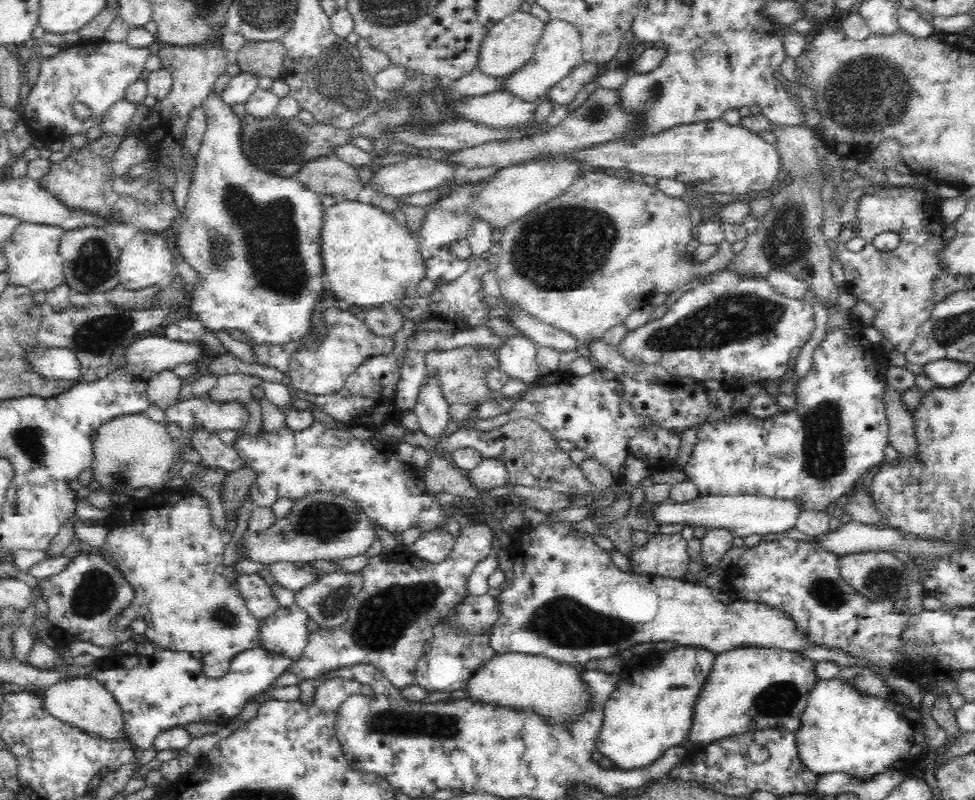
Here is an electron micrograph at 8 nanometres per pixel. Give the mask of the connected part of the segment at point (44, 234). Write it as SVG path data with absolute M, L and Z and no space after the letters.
M20 222L14 232L8 236L2 246L3 255L8 260L6 275L10 286L22 286L30 289L32 293L50 292L52 288L64 282L63 261L59 253L59 242L65 233L59 226Z

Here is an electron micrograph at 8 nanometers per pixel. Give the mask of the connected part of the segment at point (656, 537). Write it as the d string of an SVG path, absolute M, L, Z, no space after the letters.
M653 531L647 541L642 546L632 546L628 555L631 572L685 580L690 560L686 553L687 540L681 533Z

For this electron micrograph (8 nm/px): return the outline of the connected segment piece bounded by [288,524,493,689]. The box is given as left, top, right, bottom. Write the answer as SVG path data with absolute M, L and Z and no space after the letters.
M476 524L467 526L465 528L460 528L460 536L455 540L454 547L452 548L452 552L448 555L442 562L438 564L428 564L427 562L422 562L416 555L412 554L400 554L398 557L394 556L393 553L388 554L386 556L379 555L370 558L368 564L364 568L362 568L362 575L364 575L364 588L360 590L360 594L358 594L358 598L354 600L354 604L352 604L352 608L348 610L348 620L340 626L340 628L334 628L334 630L322 630L319 628L315 632L311 632L309 634L309 641L306 645L306 648L302 650L298 660L295 660L291 666L288 668L288 671L293 672L299 678L300 681L318 678L318 676L330 672L338 670L339 668L346 668L350 666L354 666L357 664L371 664L376 667L382 674L392 683L392 685L396 685L398 688L404 688L405 686L412 686L416 684L415 681L415 672L416 667L419 662L422 660L423 655L425 654L426 648L428 646L428 642L433 638L433 632L436 628L436 625L441 623L441 620L448 617L452 608L458 604L467 594L466 588L466 580L471 575L473 568L478 564L481 560L484 560L488 555L491 554L491 541L493 538L493 531L490 529L490 525L486 524Z

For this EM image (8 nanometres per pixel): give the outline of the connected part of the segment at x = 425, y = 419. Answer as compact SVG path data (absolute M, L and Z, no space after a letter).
M435 378L424 380L413 412L418 418L419 430L424 436L440 439L446 436L444 430L450 420L449 403L444 399Z

